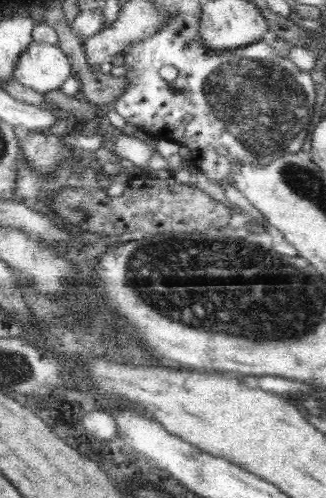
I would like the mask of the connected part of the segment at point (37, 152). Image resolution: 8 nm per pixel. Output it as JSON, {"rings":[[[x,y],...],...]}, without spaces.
{"rings":[[[39,131],[30,135],[26,141],[22,141],[24,145],[24,153],[32,165],[32,169],[40,169],[44,175],[48,175],[50,171],[54,171],[58,167],[58,163],[68,157],[70,151],[62,149],[62,139],[60,137],[50,135],[38,135]]]}

